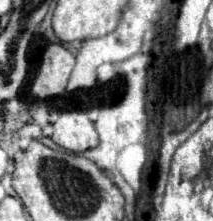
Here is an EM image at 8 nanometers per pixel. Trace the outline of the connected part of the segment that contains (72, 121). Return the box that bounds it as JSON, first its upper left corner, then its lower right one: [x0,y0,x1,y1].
[51,110,99,152]

